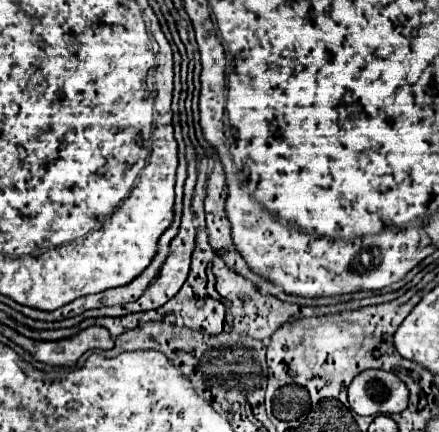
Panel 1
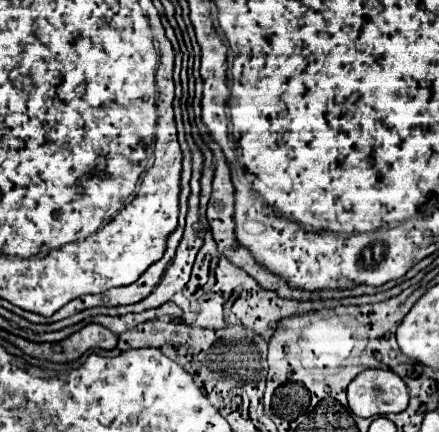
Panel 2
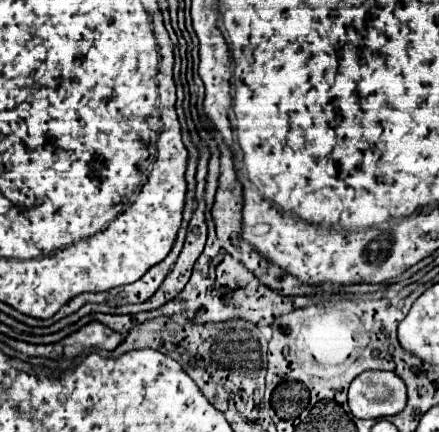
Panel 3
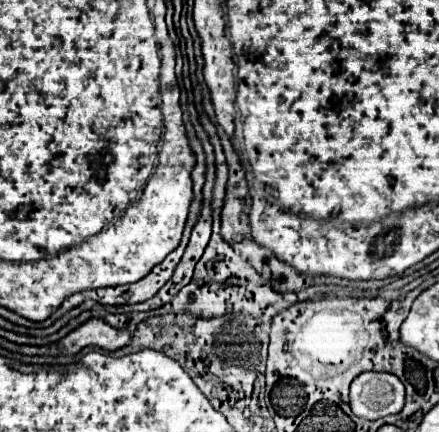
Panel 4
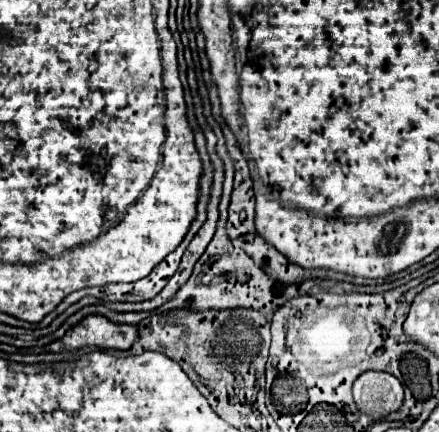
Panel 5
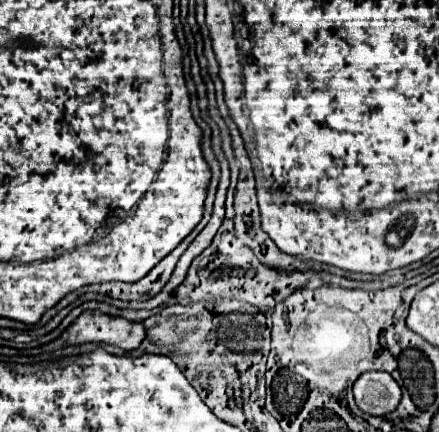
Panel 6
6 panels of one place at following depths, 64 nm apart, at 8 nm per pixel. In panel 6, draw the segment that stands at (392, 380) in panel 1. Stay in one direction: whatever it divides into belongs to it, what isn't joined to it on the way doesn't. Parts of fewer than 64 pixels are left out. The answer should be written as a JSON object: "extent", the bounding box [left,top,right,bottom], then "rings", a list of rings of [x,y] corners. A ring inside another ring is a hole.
{"extent":[354,372,402,416],"rings":[[[364,372],[354,382],[354,398],[362,412],[384,416],[398,408],[402,390],[388,372]]]}

